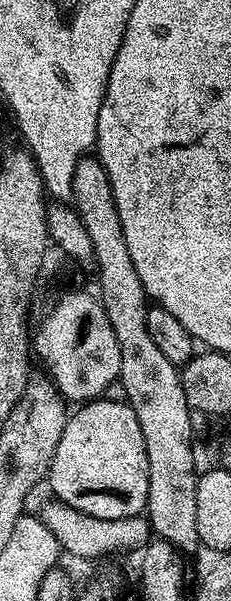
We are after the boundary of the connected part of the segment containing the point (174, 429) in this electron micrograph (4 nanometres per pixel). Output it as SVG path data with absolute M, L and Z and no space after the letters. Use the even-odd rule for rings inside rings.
M87 155L76 163L76 171L72 175L72 208L80 215L80 223L84 223L84 231L88 231L88 236L92 239L96 274L98 273L96 293L108 315L108 323L112 323L112 331L116 331L116 343L120 343L120 386L122 385L123 391L126 392L124 400L132 407L132 411L136 411L140 431L144 431L144 447L148 451L148 499L145 516L157 540L166 541L174 549L189 555L200 545L196 531L196 487L199 474L194 473L194 445L190 442L192 410L185 401L179 370L172 363L168 363L166 356L148 336L146 289L140 283L140 275L136 275L136 267L132 267L132 255L128 255L128 243L124 243L122 220L116 211L112 183L97 156Z

